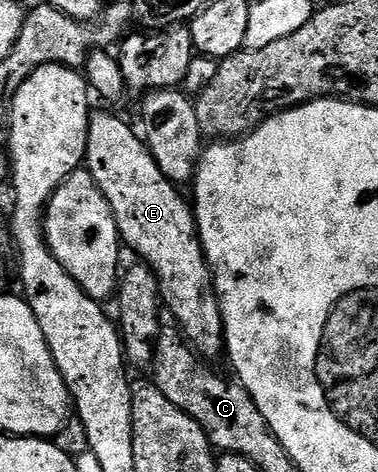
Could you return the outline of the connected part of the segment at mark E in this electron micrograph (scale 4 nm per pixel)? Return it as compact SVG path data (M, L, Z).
M100 111L88 120L88 154L86 169L94 177L98 189L106 197L114 213L116 228L123 246L137 251L139 258L147 263L148 268L158 277L160 298L173 320L179 323L181 331L189 343L205 360L216 361L225 350L224 322L220 312L220 299L212 283L212 271L208 268L208 259L204 247L200 244L200 231L196 228L196 213L191 202L180 196L181 188L172 183L158 169L154 157L148 151L148 145L139 134L136 135L116 115L107 115Z

